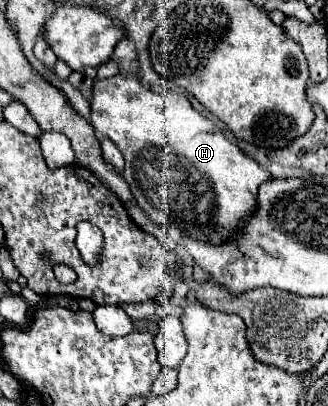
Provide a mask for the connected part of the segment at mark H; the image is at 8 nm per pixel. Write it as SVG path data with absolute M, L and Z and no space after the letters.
M137 76L97 78L91 94L91 124L113 140L125 156L123 178L127 180L139 208L157 226L175 226L181 234L199 242L223 242L233 236L237 224L245 220L255 208L255 194L261 182L271 180L271 174L253 158L229 142L223 132L207 118L203 118L187 100L183 92L157 94L143 88Z

